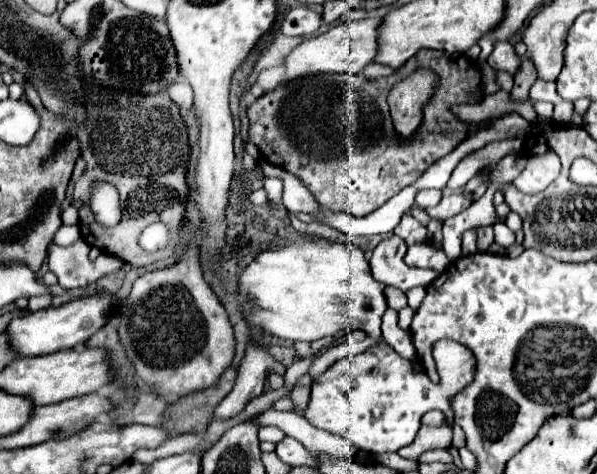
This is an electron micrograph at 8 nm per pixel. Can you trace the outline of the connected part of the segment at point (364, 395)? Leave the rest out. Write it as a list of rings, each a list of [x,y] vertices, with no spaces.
[[[442,339],[433,345],[432,355],[440,378],[439,384],[433,384],[427,380],[425,374],[413,372],[413,362],[401,358],[389,344],[381,342],[371,348],[367,348],[361,354],[337,360],[333,366],[329,366],[311,386],[311,400],[309,408],[305,412],[305,418],[327,432],[333,432],[337,436],[343,436],[351,440],[359,450],[381,454],[381,452],[397,452],[399,448],[413,442],[419,426],[421,416],[433,408],[443,410],[447,416],[447,422],[453,424],[453,412],[451,412],[451,396],[461,392],[467,384],[471,384],[471,378],[475,376],[475,356],[469,348],[463,348],[453,340]]]

